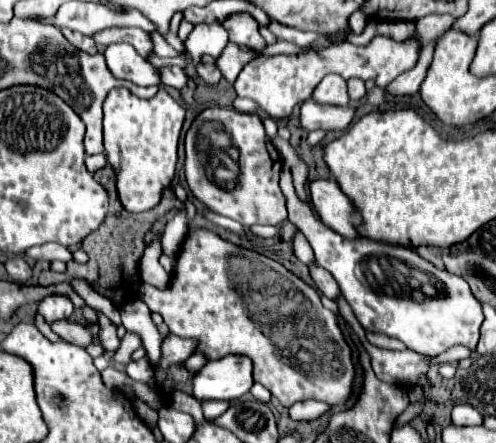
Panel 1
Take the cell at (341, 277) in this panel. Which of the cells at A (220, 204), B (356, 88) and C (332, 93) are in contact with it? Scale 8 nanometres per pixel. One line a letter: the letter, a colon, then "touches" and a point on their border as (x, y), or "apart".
A: touches (282, 193)
B: apart
C: apart

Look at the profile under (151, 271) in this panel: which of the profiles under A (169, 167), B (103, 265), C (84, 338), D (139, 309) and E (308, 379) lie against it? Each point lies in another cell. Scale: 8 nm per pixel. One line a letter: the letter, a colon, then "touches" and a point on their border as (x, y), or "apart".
A: apart
B: touches (139, 262)
C: apart
D: apart
E: touches (155, 286)

